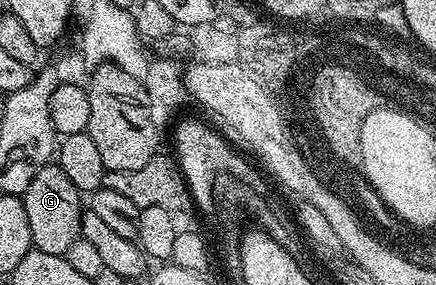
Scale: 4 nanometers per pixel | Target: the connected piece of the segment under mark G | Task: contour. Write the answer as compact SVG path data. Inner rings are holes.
M51 163L40 167L40 171L32 175L32 183L28 183L21 199L28 215L28 227L32 231L33 248L44 251L44 255L65 257L68 247L78 241L82 232L83 194L79 193L57 163Z

